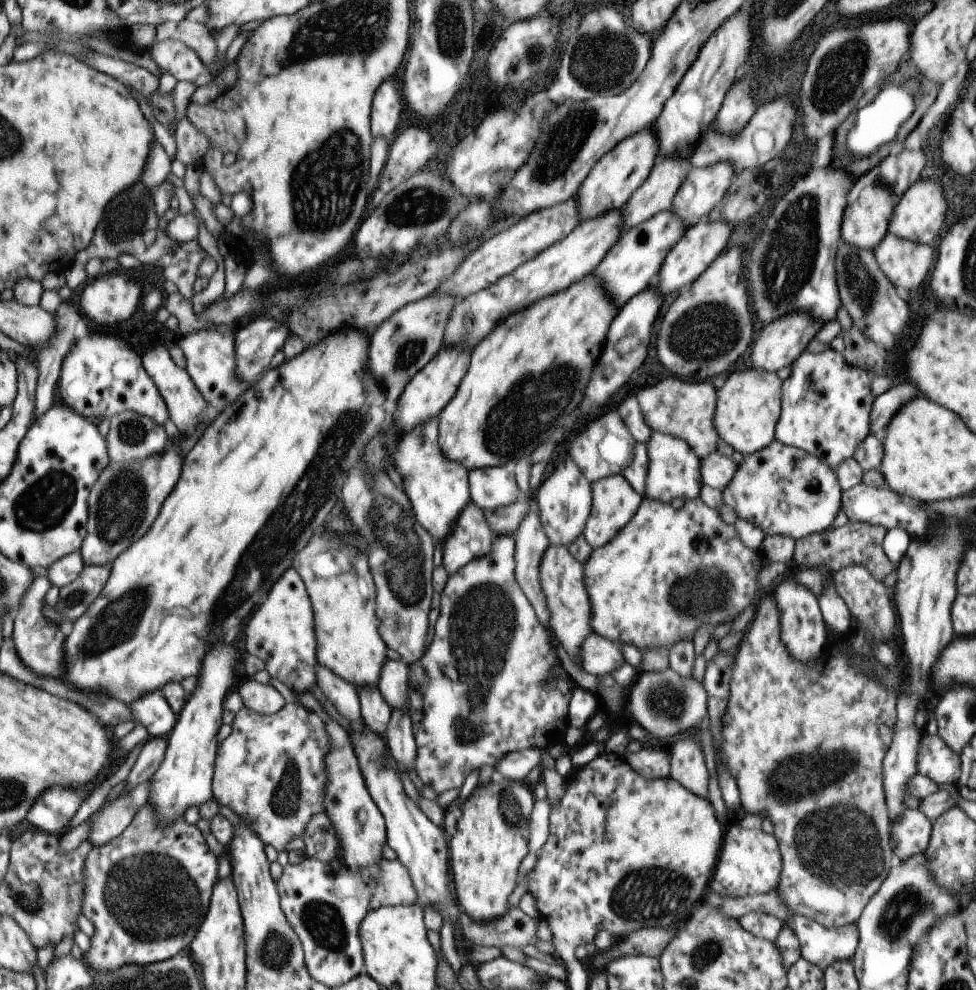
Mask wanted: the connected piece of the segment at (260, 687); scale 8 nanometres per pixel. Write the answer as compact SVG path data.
M253 680L241 684L237 692L244 702L243 707L262 715L277 712L285 702L274 687Z

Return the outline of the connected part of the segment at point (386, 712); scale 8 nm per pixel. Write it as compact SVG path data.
M373 685L361 687L359 690L354 686L354 689L360 706L360 720L375 734L383 737L390 717L390 706Z

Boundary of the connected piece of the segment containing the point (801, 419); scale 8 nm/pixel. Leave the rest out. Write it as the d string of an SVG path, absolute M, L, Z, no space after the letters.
M830 348L825 350L824 352L813 354L811 352L803 351L791 364L790 373L782 381L781 385L781 394L780 394L780 415L777 419L776 425L774 426L774 439L778 440L780 443L784 445L791 445L796 449L804 450L813 456L816 456L820 461L823 461L827 466L830 466L831 470L841 462L845 461L848 458L852 457L853 451L855 447L869 434L870 429L870 408L871 403L875 397L872 396L870 391L870 380L871 376L869 376L866 370L862 368L851 366L846 362L844 356L831 350Z

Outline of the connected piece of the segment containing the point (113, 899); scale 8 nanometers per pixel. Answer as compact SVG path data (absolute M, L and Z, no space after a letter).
M145 803L131 819L127 828L123 830L119 836L112 838L109 842L98 847L93 847L87 853L82 868L82 899L80 906L80 914L85 916L93 925L93 935L90 937L89 949L84 952L85 962L89 964L91 970L105 974L106 972L114 971L121 968L123 965L150 965L151 963L158 963L165 959L175 956L181 951L187 950L191 939L194 937L196 930L205 918L208 902L210 901L210 894L212 886L218 880L218 862L216 856L208 849L205 844L204 836L195 824L188 824L183 815L179 815L172 826L167 823L156 823L156 816L152 811L152 806Z

